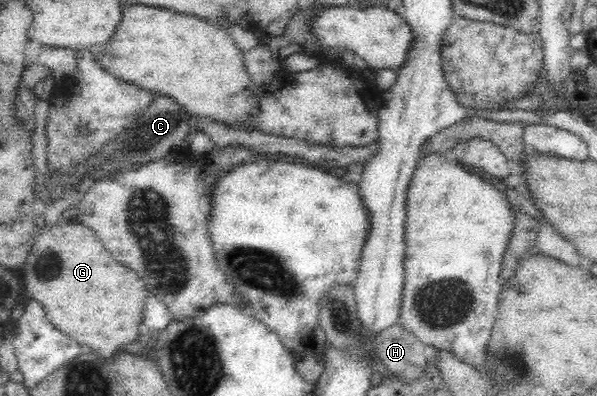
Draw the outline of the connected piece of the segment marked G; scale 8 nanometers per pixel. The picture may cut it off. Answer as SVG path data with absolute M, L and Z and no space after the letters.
M62 219L57 225L45 228L39 222L34 234L34 251L26 258L23 279L25 294L43 305L48 321L81 346L89 346L97 356L113 358L121 350L119 346L131 344L139 338L139 325L148 296L145 283L133 270L121 266L117 260L113 262L95 231L85 225Z

